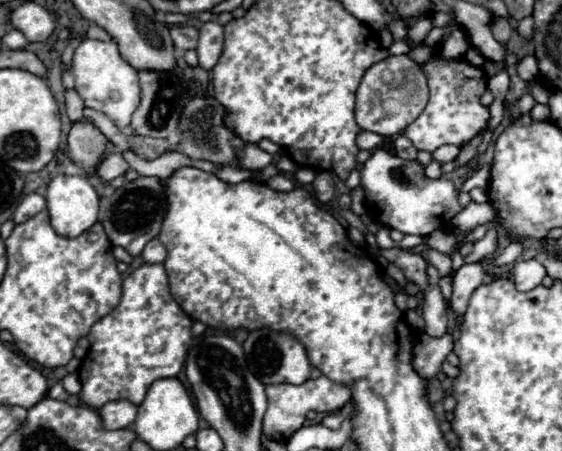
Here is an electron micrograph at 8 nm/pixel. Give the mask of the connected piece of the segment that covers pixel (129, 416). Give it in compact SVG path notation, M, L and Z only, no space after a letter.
M126 399L110 401L100 409L100 417L106 429L124 429L134 423L138 407Z

